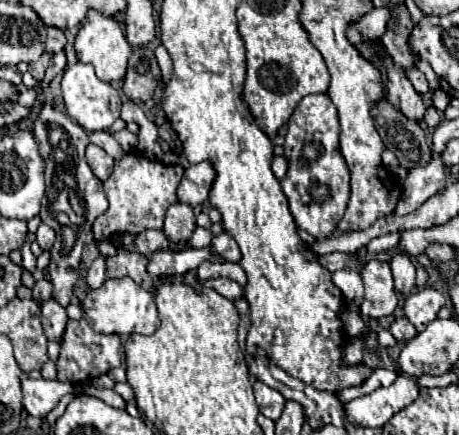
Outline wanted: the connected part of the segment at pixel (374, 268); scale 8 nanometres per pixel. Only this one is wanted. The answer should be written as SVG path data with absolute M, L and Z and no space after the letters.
M369 261L361 271L365 283L365 301L361 311L379 319L383 315L391 315L397 307L397 291L393 285L393 275L389 263Z

